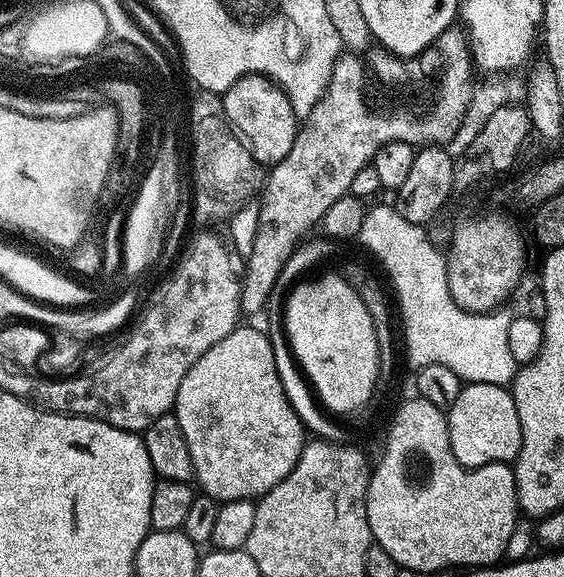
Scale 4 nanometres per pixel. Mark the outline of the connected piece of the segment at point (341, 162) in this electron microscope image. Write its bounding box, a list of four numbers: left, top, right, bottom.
[241,26,473,312]

